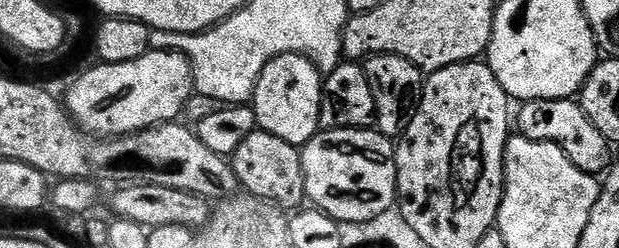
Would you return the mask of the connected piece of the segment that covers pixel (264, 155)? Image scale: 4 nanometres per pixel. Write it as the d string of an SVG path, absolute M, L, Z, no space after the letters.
M255 130L234 151L232 167L239 185L258 200L267 200L283 210L298 210L307 199L302 153L295 145L284 142L284 138L276 138L276 134Z

